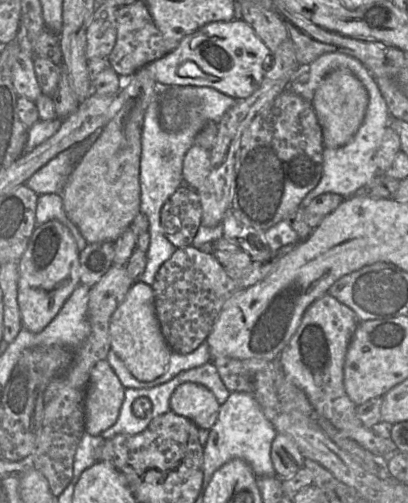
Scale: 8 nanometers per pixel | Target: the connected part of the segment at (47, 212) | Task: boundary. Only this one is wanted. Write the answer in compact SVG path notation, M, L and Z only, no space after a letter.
M44 194L38 196L36 224L41 225L53 220L60 222L69 230L79 252L85 249L88 243L75 224L66 216L61 194Z

